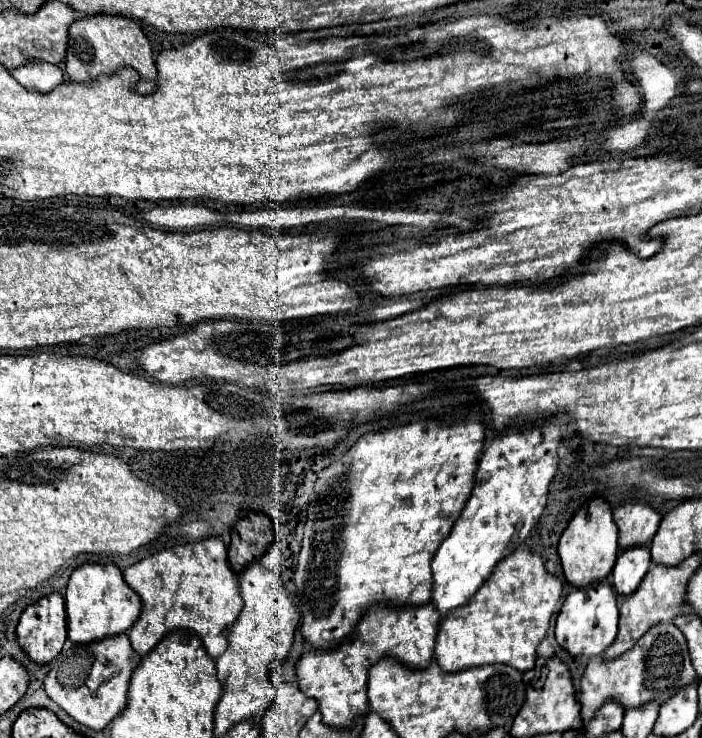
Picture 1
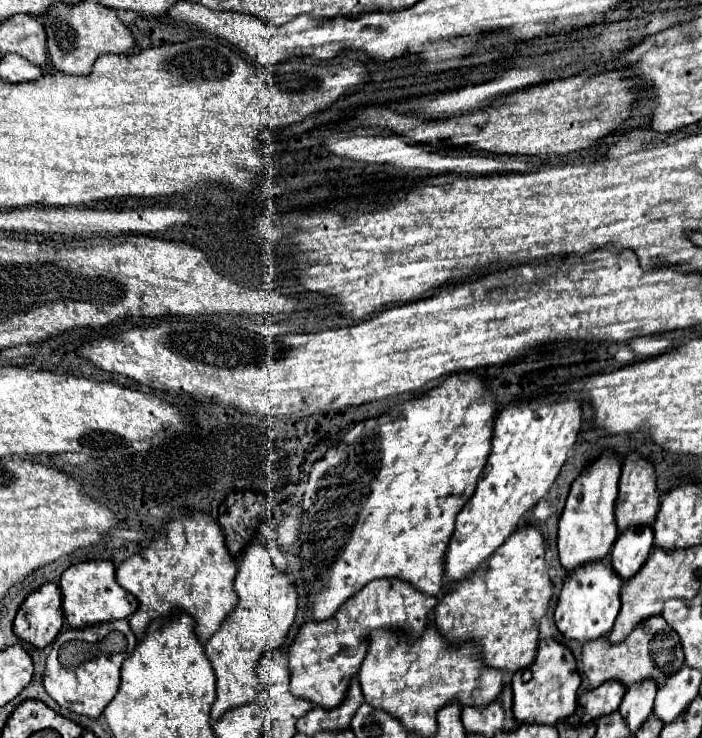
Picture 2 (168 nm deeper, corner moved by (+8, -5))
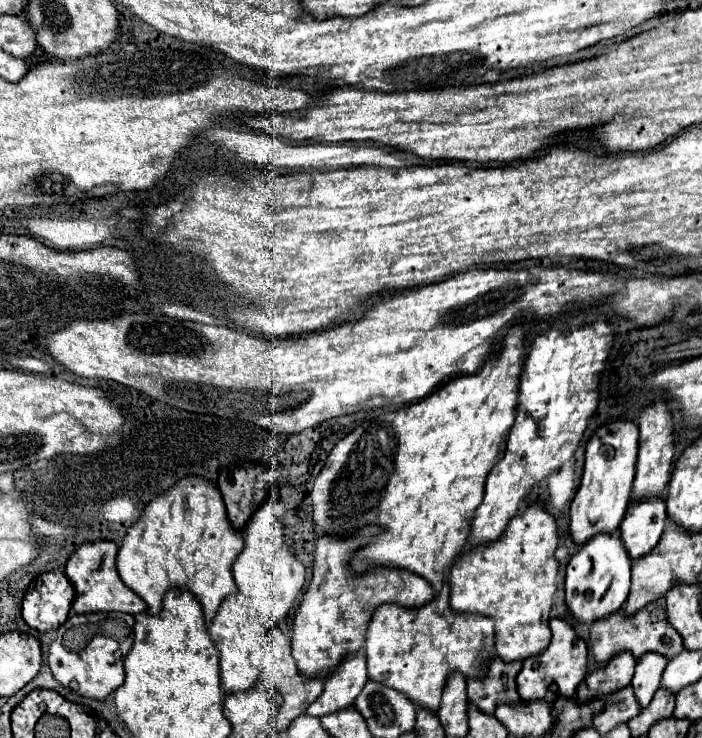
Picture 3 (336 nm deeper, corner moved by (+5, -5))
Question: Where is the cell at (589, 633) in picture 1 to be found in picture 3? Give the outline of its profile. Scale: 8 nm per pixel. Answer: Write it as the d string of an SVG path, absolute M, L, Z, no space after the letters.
M620 535L594 537L582 545L566 567L566 607L580 623L592 625L620 611L630 591L630 557L620 541Z

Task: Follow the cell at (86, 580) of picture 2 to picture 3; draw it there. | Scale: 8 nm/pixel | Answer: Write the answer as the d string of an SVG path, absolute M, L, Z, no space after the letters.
M96 541L96 543L84 543L76 549L76 553L66 563L66 577L76 589L74 597L74 611L78 615L82 613L100 613L100 611L122 611L130 615L138 615L146 611L146 603L130 591L116 571L116 553L118 547L112 541Z

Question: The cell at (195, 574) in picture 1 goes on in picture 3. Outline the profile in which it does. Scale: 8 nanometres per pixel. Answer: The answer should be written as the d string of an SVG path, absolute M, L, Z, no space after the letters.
M186 477L178 485L174 485L170 491L166 491L162 497L156 497L148 503L142 519L132 525L122 541L122 547L118 551L118 575L124 581L126 587L130 587L138 597L142 597L148 605L148 615L156 615L162 611L162 599L168 589L178 587L190 591L202 605L204 619L210 623L222 605L222 601L228 595L234 595L236 583L232 577L232 565L236 557L244 549L244 537L240 531L232 529L232 525L226 519L226 507L220 497L220 493L214 489L214 485L206 483L198 477Z

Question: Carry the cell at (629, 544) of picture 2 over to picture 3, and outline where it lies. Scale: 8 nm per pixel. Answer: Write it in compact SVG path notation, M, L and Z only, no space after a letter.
M644 501L644 505L630 505L620 525L620 539L630 559L648 555L664 531L664 501Z

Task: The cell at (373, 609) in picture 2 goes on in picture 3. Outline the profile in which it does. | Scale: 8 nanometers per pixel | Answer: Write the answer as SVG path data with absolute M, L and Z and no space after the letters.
M320 537L316 541L314 577L296 611L292 627L292 657L296 659L302 677L328 679L348 655L356 653L364 645L366 629L376 607L396 603L406 609L420 609L434 599L432 585L404 569L380 567L364 575L354 575L346 563L356 545L360 545L360 537L354 537L352 541Z

